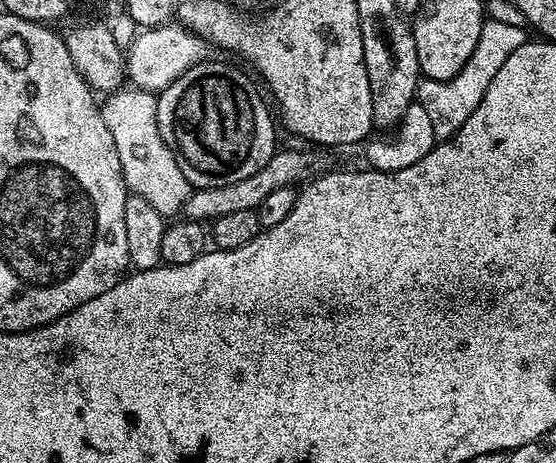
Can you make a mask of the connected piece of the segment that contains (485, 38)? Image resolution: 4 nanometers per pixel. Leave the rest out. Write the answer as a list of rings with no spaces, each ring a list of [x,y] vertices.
[[[487,19],[480,30],[480,42],[476,42],[476,50],[472,54],[472,58],[468,58],[468,62],[464,66],[464,70],[460,70],[460,74],[456,74],[450,80],[419,79],[416,100],[417,103],[424,106],[424,110],[428,110],[428,118],[432,121],[432,134],[435,141],[441,142],[455,136],[460,130],[460,126],[464,126],[464,122],[468,122],[468,118],[472,118],[472,110],[476,110],[476,106],[480,106],[480,98],[484,98],[484,90],[488,90],[492,78],[496,78],[496,74],[500,71],[500,66],[504,66],[508,54],[520,50],[520,46],[524,46],[528,42],[527,29],[521,23],[518,24],[509,24],[506,20]]]

